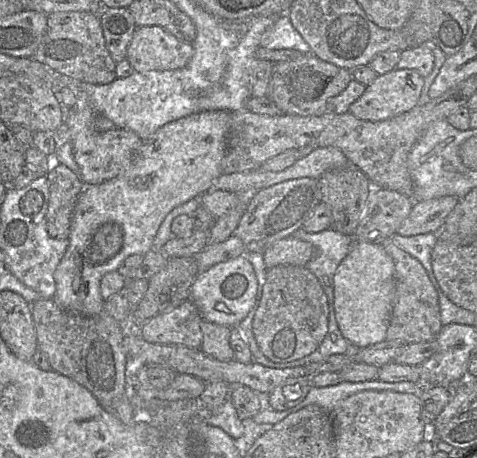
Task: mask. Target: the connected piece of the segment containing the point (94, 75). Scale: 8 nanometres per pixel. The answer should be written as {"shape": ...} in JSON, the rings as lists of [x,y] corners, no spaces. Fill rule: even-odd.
{"shape":[[[72,11],[47,16],[47,31],[33,56],[36,61],[62,75],[93,85],[106,85],[117,78],[116,63],[107,50],[99,15],[94,12]]]}

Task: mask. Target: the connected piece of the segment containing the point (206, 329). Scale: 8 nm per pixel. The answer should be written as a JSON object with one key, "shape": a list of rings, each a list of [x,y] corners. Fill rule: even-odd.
{"shape":[[[203,320],[201,331],[203,341],[200,349],[202,352],[220,361],[234,358],[234,352],[230,346],[230,327]]]}

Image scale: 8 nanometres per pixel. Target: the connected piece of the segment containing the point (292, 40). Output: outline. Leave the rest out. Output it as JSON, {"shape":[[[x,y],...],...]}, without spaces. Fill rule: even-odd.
{"shape":[[[287,14],[276,17],[260,40],[260,46],[269,50],[291,49],[302,54],[311,53],[311,49],[300,33],[293,27]]]}

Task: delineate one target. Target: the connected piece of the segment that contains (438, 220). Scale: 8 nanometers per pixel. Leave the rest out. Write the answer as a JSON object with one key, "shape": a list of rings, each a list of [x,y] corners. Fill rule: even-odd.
{"shape":[[[443,196],[430,200],[414,201],[409,215],[398,228],[397,234],[414,236],[438,233],[459,200],[460,198],[457,196]]]}

